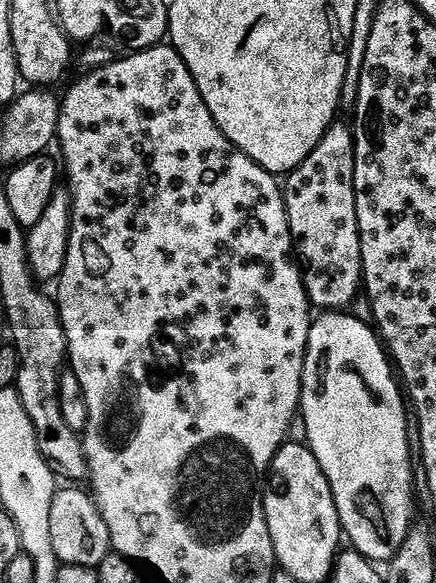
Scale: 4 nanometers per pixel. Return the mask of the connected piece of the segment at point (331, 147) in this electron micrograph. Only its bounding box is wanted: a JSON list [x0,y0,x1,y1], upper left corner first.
[282,119,362,311]

